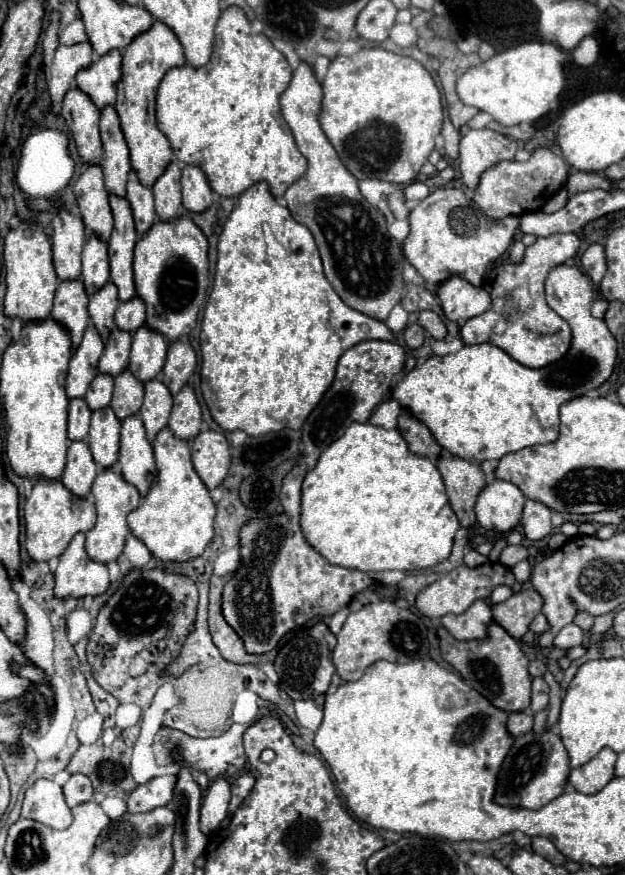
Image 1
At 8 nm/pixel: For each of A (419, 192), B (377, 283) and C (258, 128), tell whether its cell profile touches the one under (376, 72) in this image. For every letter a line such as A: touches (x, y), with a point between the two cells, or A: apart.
A: touches (411, 181)
B: touches (330, 141)
C: apart

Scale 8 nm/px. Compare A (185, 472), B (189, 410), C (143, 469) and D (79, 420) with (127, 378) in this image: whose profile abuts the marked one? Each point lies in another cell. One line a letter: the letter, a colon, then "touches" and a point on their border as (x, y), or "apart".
A: apart
B: apart
C: touches (128, 416)
D: apart

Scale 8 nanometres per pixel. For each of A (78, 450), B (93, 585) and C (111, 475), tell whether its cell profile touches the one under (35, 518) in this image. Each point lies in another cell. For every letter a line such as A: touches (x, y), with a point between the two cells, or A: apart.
A: touches (73, 492)
B: touches (70, 541)
C: touches (96, 515)

